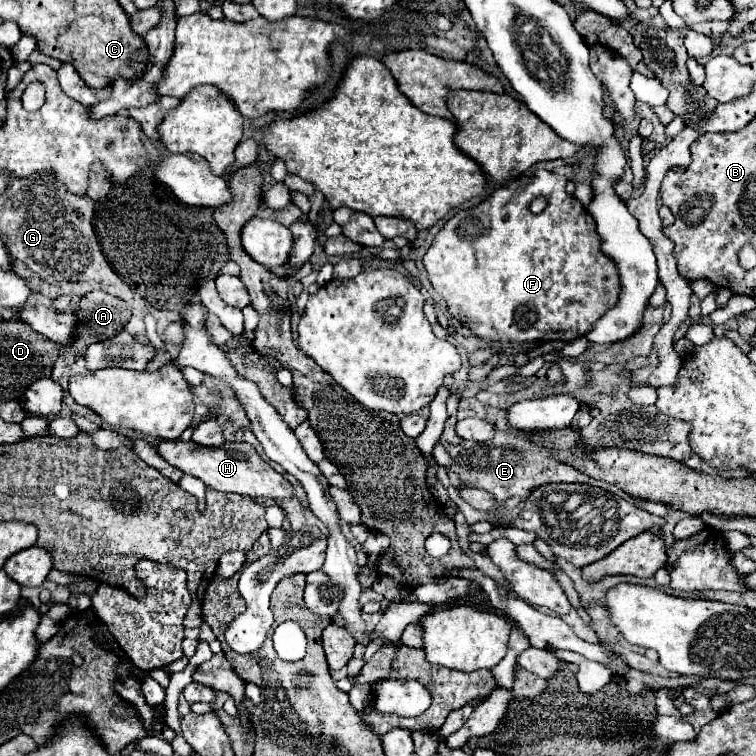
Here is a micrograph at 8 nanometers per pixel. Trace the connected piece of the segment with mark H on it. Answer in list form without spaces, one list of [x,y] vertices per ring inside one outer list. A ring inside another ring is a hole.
[[[158,440],[156,452],[174,468],[182,470],[188,476],[200,478],[206,486],[220,492],[234,492],[250,498],[272,498],[284,500],[292,496],[292,484],[278,474],[268,462],[264,462],[256,450],[246,442],[224,442],[222,446],[208,448],[196,442],[184,440]]]

